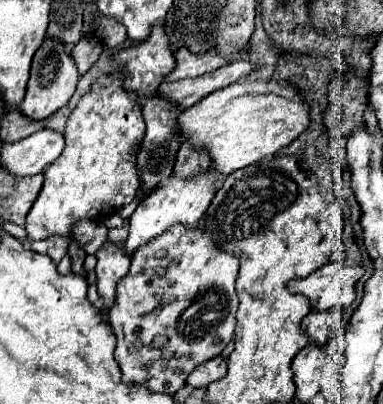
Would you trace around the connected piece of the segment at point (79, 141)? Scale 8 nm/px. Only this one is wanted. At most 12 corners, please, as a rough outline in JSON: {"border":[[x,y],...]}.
{"border":[[99,76],[27,216],[35,242],[139,190],[141,108]]}

